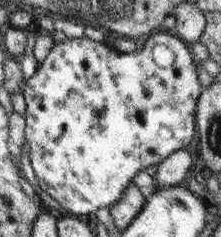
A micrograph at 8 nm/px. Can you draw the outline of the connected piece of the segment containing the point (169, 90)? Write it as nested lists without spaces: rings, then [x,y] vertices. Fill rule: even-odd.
[[[172,32],[152,33],[146,39],[138,42],[136,52],[120,53],[103,42],[94,42],[85,36],[81,38],[65,39],[49,49],[45,58],[38,64],[33,76],[30,76],[22,87],[25,104],[24,138],[29,145],[29,162],[34,172],[39,188],[48,194],[59,206],[71,214],[91,214],[104,206],[109,207],[120,199],[123,189],[139,172],[149,164],[158,164],[172,152],[185,148],[194,131],[194,109],[201,89],[197,81],[198,72],[195,71],[193,54],[185,48],[181,39]]]

